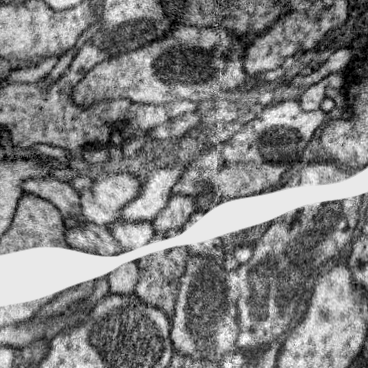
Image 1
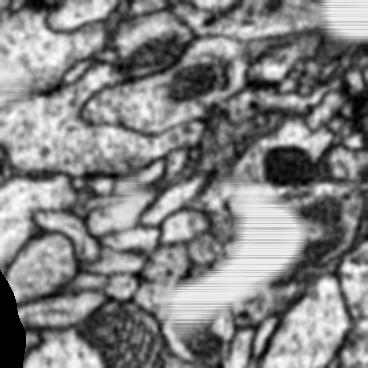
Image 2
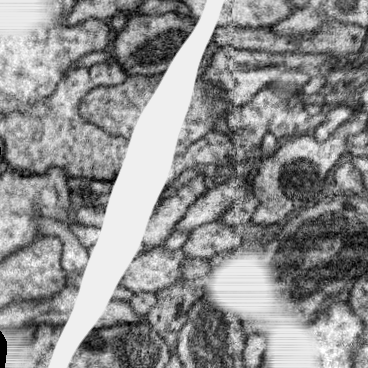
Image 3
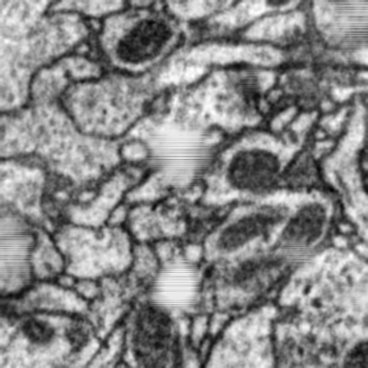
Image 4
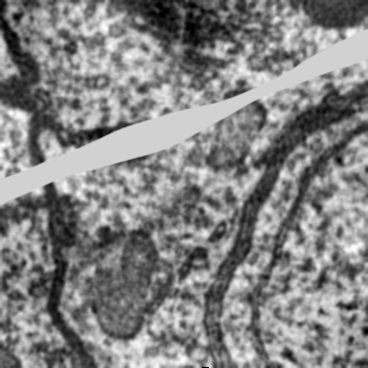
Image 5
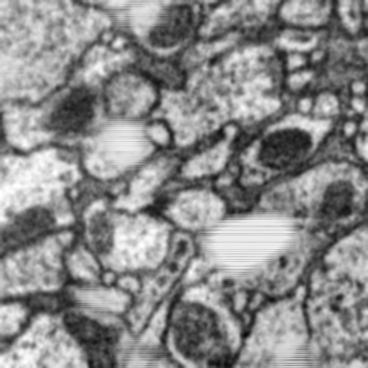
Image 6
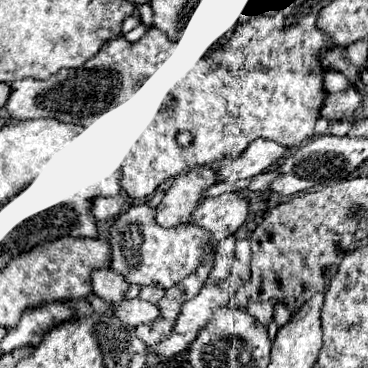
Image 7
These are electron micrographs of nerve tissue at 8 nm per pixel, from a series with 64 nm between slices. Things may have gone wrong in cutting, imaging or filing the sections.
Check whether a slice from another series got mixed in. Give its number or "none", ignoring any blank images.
5

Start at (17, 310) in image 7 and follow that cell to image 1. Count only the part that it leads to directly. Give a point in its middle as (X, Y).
(37, 227)

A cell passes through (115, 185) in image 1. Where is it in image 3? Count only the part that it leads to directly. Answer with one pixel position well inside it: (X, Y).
(153, 232)

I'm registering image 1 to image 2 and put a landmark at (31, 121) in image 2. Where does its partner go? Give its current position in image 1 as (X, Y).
(30, 102)

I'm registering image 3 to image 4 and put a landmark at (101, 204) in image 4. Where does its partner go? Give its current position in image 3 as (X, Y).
(166, 221)

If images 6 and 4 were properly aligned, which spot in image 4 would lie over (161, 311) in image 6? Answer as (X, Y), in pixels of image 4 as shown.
(125, 323)

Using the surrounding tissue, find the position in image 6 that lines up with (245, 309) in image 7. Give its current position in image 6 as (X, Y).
(221, 291)

